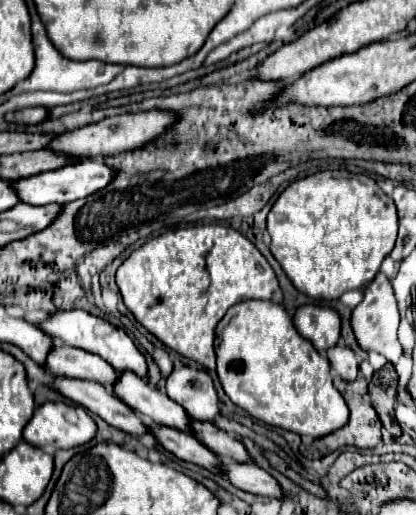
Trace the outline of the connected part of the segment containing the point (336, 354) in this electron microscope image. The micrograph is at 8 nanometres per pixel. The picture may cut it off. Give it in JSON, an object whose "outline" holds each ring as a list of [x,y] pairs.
{"outline":[[[338,344],[336,348],[330,348],[328,350],[328,360],[330,360],[330,366],[334,368],[334,372],[346,380],[346,382],[352,382],[356,378],[356,372],[358,372],[358,360],[354,356],[354,352],[342,344]]]}

